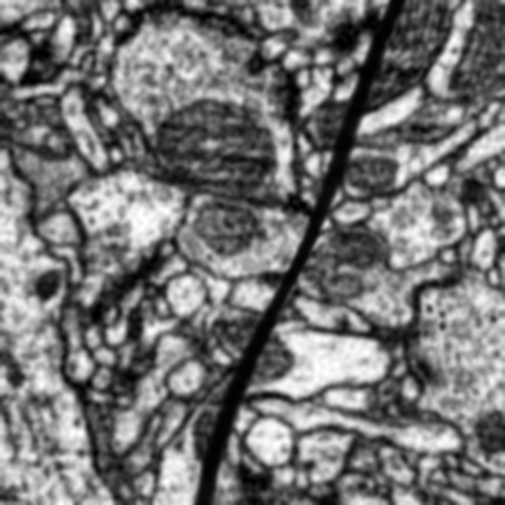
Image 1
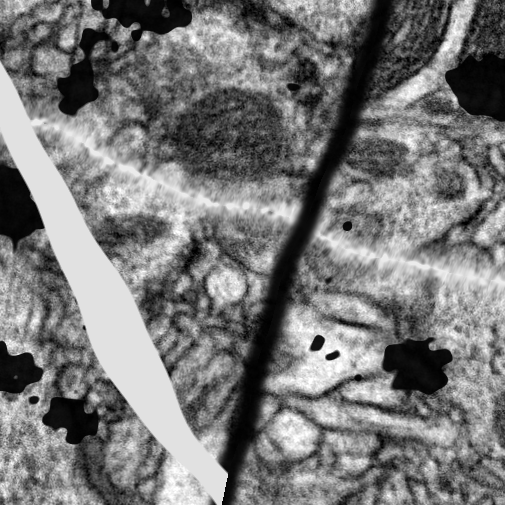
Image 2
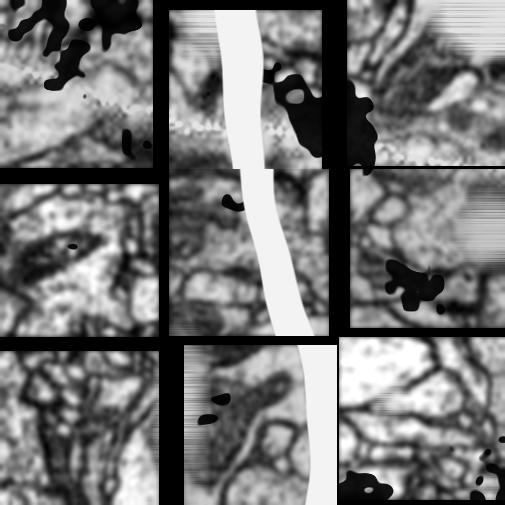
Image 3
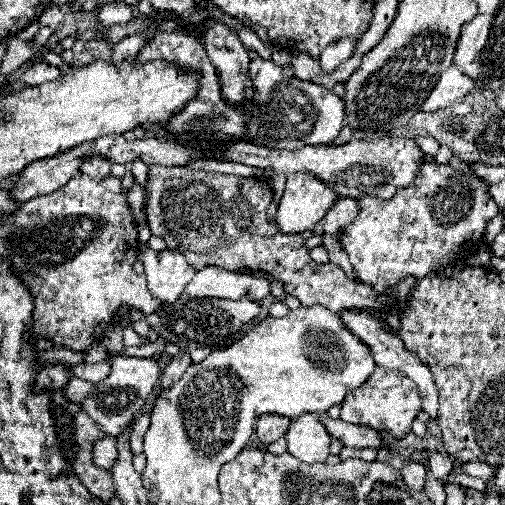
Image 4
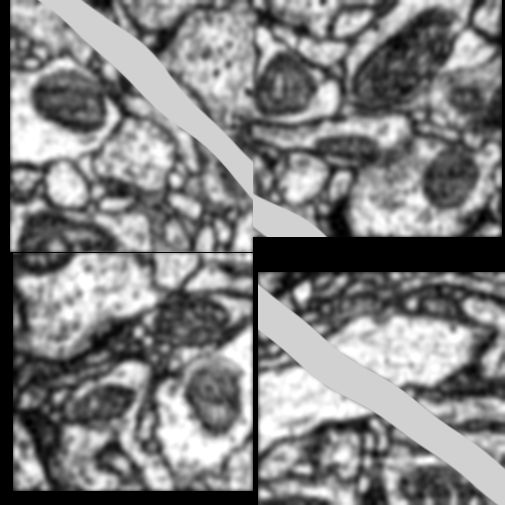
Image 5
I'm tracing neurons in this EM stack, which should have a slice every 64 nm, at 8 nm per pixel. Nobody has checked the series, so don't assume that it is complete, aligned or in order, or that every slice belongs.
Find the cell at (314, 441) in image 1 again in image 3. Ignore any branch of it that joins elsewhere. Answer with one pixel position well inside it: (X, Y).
(380, 453)

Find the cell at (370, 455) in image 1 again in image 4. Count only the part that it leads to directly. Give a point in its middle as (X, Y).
(415, 473)

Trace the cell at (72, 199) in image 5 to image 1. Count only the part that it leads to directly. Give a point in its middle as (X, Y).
(270, 441)

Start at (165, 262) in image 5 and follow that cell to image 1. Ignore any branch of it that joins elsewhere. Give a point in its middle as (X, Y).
(186, 294)

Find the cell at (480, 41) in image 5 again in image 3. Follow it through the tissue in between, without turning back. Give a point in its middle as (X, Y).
(458, 90)

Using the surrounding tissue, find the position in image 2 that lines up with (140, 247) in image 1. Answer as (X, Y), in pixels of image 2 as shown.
(178, 244)

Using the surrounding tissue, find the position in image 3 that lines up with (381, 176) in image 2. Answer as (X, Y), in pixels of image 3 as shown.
(425, 194)

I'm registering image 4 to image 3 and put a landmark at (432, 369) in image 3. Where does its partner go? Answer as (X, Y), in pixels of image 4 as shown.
(377, 374)

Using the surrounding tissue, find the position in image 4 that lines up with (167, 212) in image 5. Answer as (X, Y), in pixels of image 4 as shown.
(413, 462)

